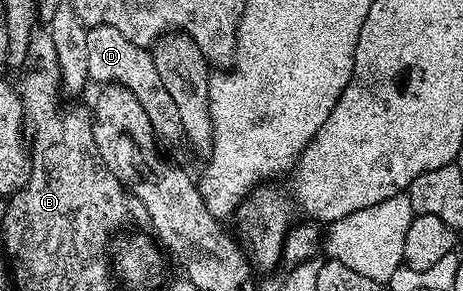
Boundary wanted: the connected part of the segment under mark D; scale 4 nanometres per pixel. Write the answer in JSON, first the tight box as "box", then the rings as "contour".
{"box":[87,26,183,145],"contour":[[[95,26],[87,34],[87,70],[90,81],[98,80],[101,86],[118,84],[135,94],[147,118],[151,118],[153,132],[162,145],[182,143],[183,122],[179,118],[179,106],[175,106],[171,94],[167,94],[167,86],[159,79],[150,49],[135,46],[135,42],[115,30],[115,26]]]}

